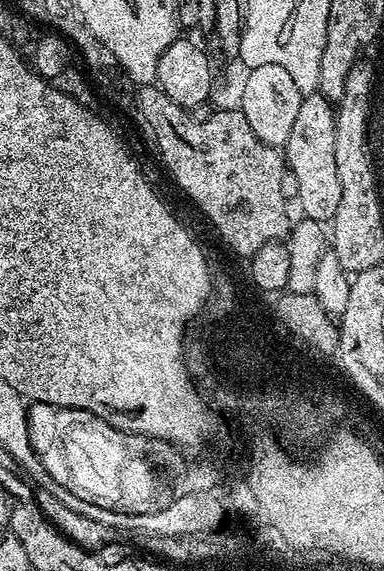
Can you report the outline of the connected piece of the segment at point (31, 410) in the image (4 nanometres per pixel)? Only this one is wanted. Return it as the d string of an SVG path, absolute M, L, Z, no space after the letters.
M56 404L32 406L23 411L23 436L27 436L39 468L47 472L46 483L59 484L67 496L75 496L99 512L115 512L115 516L120 515L117 508L126 510L131 504L147 504L147 510L153 510L151 500L143 500L143 496L155 496L151 492L151 484L155 484L151 468L143 464L143 456L127 452L131 448L127 432L109 426L97 414Z

